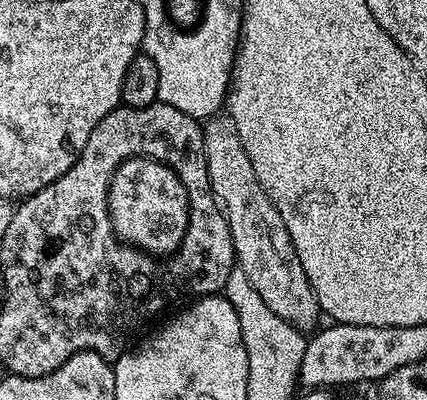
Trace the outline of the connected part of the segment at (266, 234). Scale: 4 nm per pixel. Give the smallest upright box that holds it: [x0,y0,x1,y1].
[203,115,321,335]

